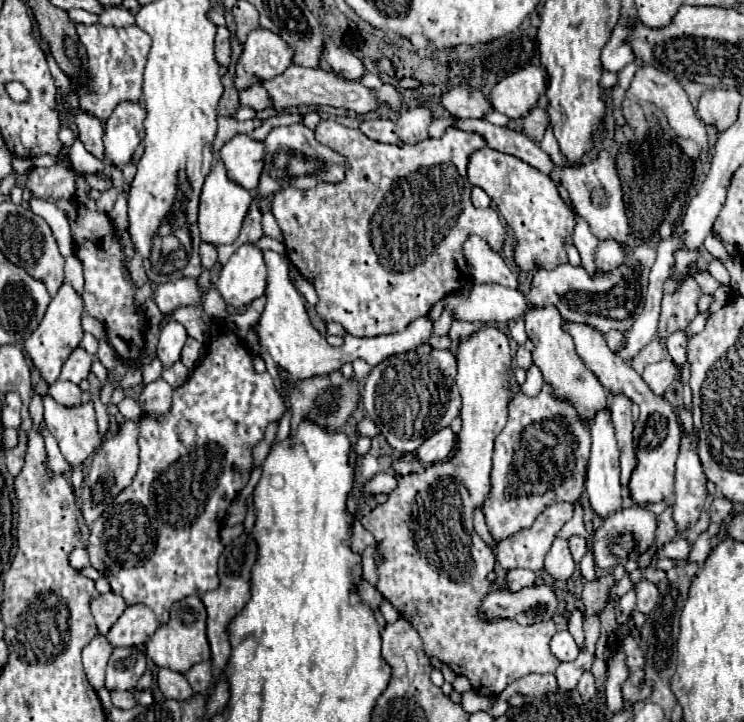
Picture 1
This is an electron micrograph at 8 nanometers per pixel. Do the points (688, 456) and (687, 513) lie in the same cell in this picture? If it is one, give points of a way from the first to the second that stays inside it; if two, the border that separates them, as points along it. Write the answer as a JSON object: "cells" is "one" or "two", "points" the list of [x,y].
{"cells":"one","points":[[683,505]]}

